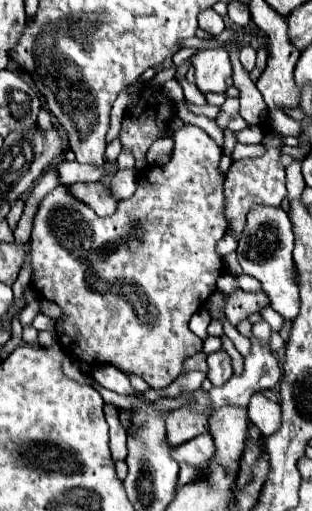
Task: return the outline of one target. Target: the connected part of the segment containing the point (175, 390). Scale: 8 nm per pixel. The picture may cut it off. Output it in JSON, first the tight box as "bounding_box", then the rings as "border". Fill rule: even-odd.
{"bounding_box":[147,371,206,402],"border":[[[191,371],[181,374],[172,384],[160,390],[149,389],[147,391],[148,401],[154,402],[159,398],[174,398],[188,391],[189,393],[201,388],[202,382],[206,378],[206,374],[201,371]]]}

